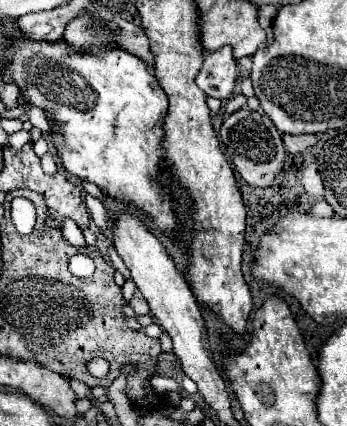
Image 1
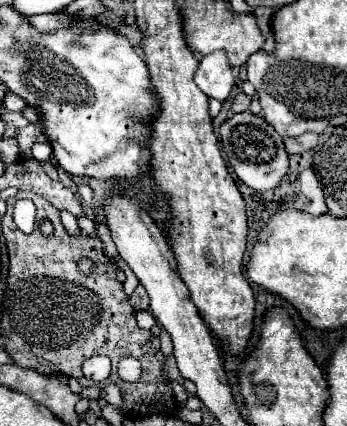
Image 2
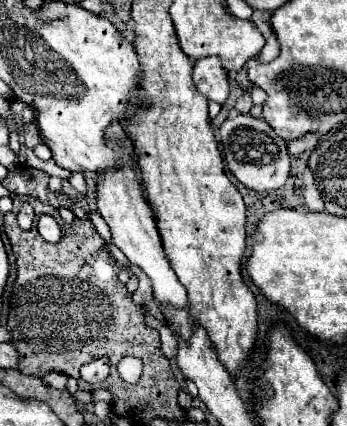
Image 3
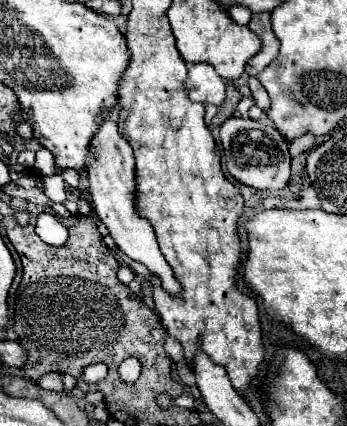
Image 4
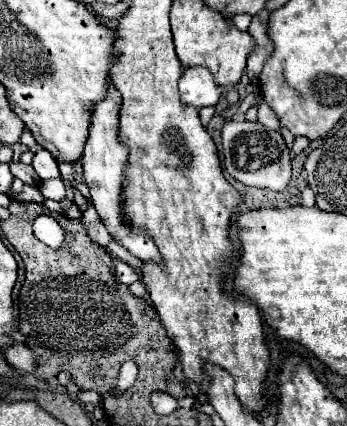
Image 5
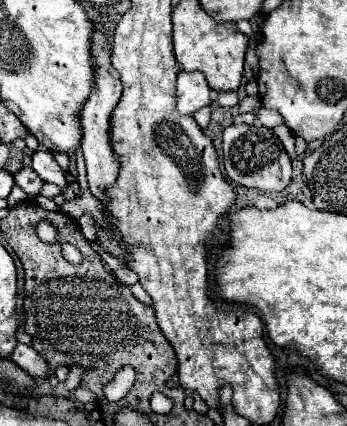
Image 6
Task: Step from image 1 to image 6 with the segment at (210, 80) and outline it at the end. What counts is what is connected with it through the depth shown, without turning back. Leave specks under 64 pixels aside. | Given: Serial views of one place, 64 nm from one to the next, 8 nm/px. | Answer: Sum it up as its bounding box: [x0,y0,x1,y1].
[176,72,214,114]

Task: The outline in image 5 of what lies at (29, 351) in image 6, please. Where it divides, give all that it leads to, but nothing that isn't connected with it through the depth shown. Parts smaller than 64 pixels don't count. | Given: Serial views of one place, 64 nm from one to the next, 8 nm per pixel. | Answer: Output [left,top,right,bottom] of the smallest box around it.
[2,342,36,374]

